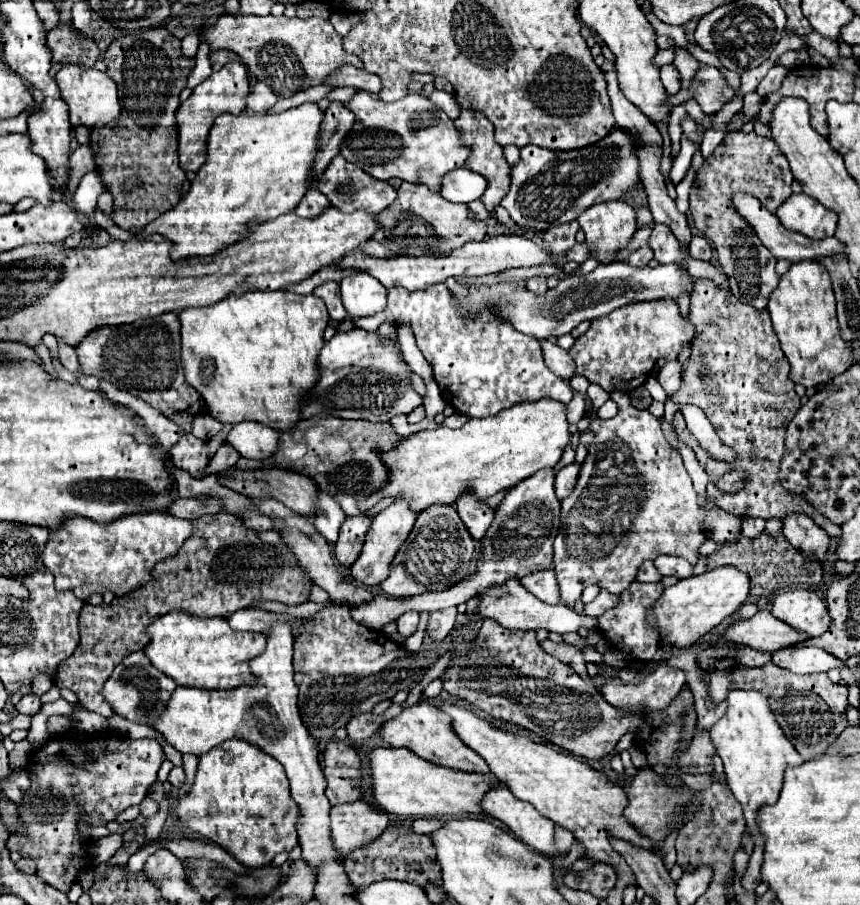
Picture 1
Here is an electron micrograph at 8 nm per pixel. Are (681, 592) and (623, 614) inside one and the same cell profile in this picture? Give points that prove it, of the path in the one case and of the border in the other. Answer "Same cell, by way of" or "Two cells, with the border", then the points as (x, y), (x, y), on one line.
Two cells, with the border (663, 642), (657, 628), (649, 622), (649, 610), (653, 608), (653, 604), (665, 589)

